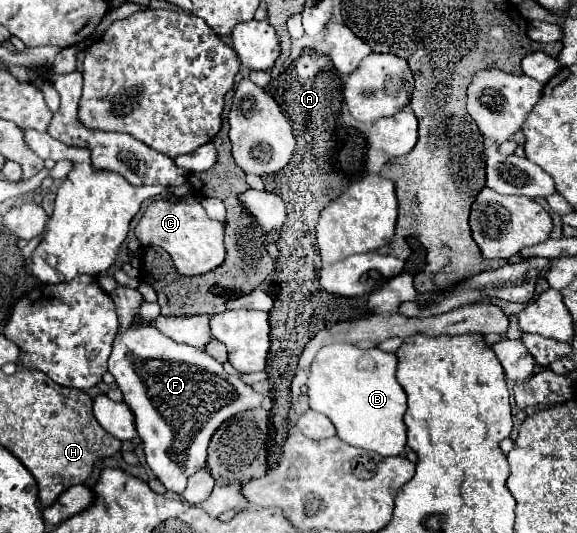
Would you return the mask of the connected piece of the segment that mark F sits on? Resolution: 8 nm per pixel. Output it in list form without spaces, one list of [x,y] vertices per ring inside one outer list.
[[[115,288],[109,296],[115,302],[119,318],[119,332],[109,356],[109,372],[115,376],[125,404],[135,416],[149,468],[167,492],[183,494],[187,478],[205,466],[213,432],[227,418],[261,406],[263,396],[239,376],[227,374],[221,362],[211,358],[205,350],[173,342],[155,326],[137,322],[143,302],[139,290]]]

